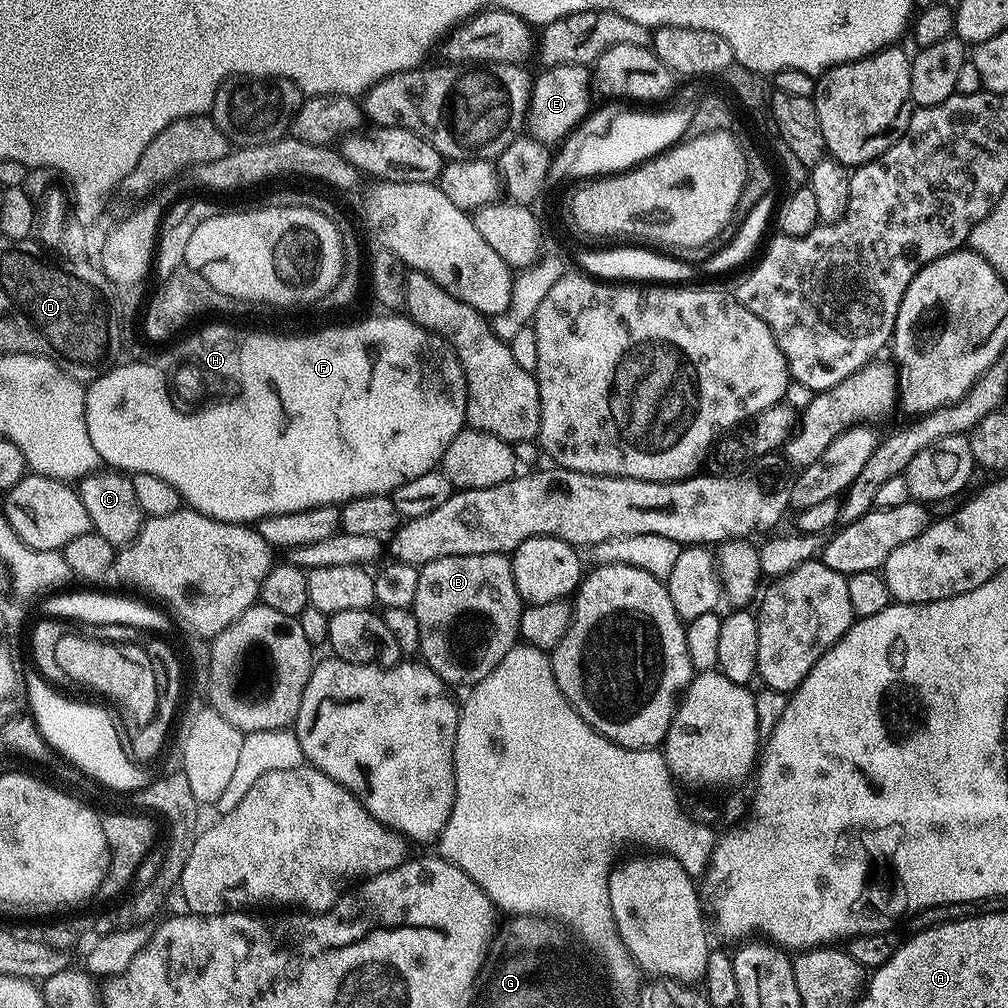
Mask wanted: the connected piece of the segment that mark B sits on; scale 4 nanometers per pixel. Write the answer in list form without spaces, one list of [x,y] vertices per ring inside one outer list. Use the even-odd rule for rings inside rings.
[[[470,554],[469,556],[447,556],[423,565],[418,574],[418,590],[414,594],[412,612],[418,618],[420,651],[423,663],[435,670],[449,686],[477,684],[520,640],[520,619],[525,605],[514,586],[514,570],[507,555]]]

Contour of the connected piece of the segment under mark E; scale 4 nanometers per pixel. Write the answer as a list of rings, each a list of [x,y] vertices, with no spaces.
[[[554,64],[545,67],[543,71],[544,73],[540,77],[537,75],[532,82],[526,128],[538,142],[559,146],[589,115],[593,107],[594,80],[589,69],[583,64]]]

